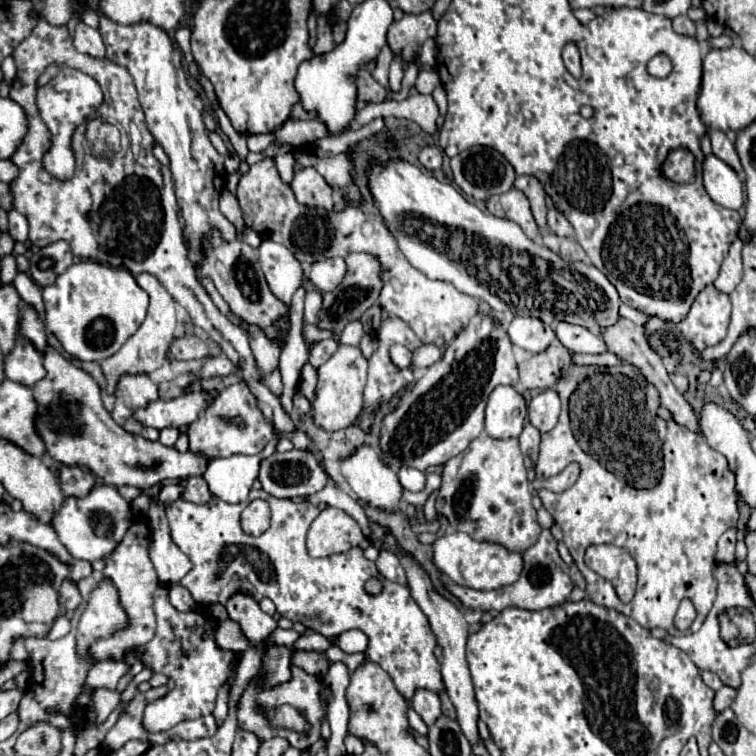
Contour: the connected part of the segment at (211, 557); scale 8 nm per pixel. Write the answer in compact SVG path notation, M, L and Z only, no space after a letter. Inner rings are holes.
M252 489L248 499L244 503L224 503L218 497L212 497L206 505L196 505L186 499L178 499L170 505L166 505L168 513L168 523L170 523L170 533L174 543L190 557L192 561L192 571L182 579L182 585L192 593L194 601L198 605L226 605L230 597L236 593L244 593L254 597L256 601L262 601L264 597L272 599L278 613L290 621L298 621L304 627L312 629L314 633L324 635L326 639L334 639L336 635L348 631L348 629L360 629L368 635L368 649L366 649L366 663L378 663L394 681L396 689L412 699L416 689L430 689L430 691L444 691L444 683L440 677L440 663L434 657L434 647L436 639L434 633L430 637L430 623L422 609L416 605L416 601L410 597L410 591L406 585L384 581L384 589L380 595L368 595L364 591L364 583L370 577L378 575L378 569L372 561L364 557L364 551L358 547L358 551L346 551L340 555L330 555L324 559L314 559L308 555L306 549L306 533L310 523L318 517L320 509L302 501L294 503L290 499L276 499L268 495L262 489ZM254 499L264 499L270 505L272 511L272 523L268 531L260 537L250 537L240 529L240 513L242 509L254 501Z

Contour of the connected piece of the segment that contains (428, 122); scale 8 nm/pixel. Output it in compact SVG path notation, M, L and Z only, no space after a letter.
M412 93L408 99L404 101L384 101L384 103L368 103L364 109L356 111L354 115L354 123L350 123L350 127L346 127L348 131L356 131L364 125L368 125L372 119L376 117L400 117L400 119L410 119L414 123L418 123L426 133L434 135L438 131L436 127L436 119L438 119L438 107L432 99L432 95L420 95L420 93Z

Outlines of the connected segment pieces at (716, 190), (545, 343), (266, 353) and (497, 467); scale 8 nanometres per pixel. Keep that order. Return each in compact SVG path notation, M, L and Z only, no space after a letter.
M708 155L704 159L704 187L710 199L726 209L740 209L744 203L742 183L736 171L720 161L716 155Z
M514 317L514 321L508 327L508 335L516 347L528 353L542 353L556 339L550 325L534 317Z
M276 319L274 327L282 333L274 339L270 339L266 335L266 331L262 331L262 327L254 327L246 321L240 323L240 327L248 333L248 339L250 339L250 347L252 347L252 353L254 353L254 361L258 365L263 375L270 374L275 368L278 367L279 357L282 350L282 346L286 342L286 336L290 331L290 321L288 319Z
M480 435L460 457L452 457L442 471L436 511L448 519L448 533L464 531L472 539L494 541L520 553L532 547L542 529L536 521L536 509L532 507L532 493L518 439Z

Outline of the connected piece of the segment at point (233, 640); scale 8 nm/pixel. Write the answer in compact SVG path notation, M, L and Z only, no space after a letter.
M226 619L224 623L220 623L216 627L216 633L214 633L214 641L218 643L220 649L224 651L234 651L234 653L242 653L250 647L248 639L242 635L238 623L234 623L232 619Z

